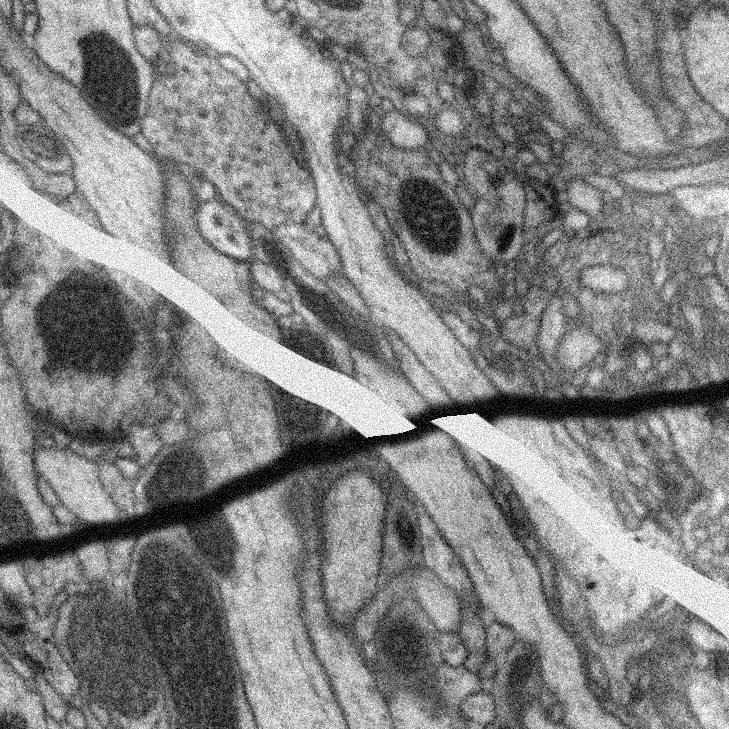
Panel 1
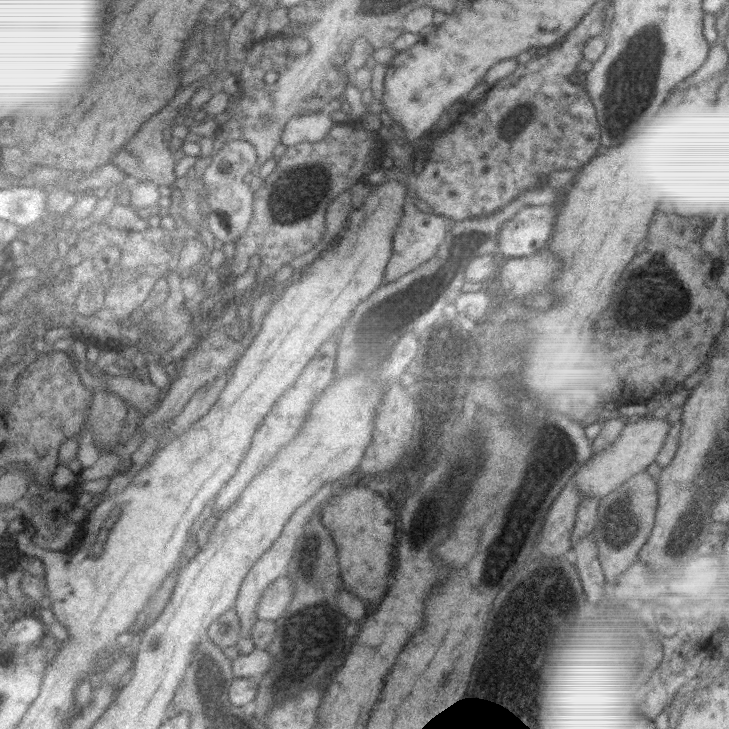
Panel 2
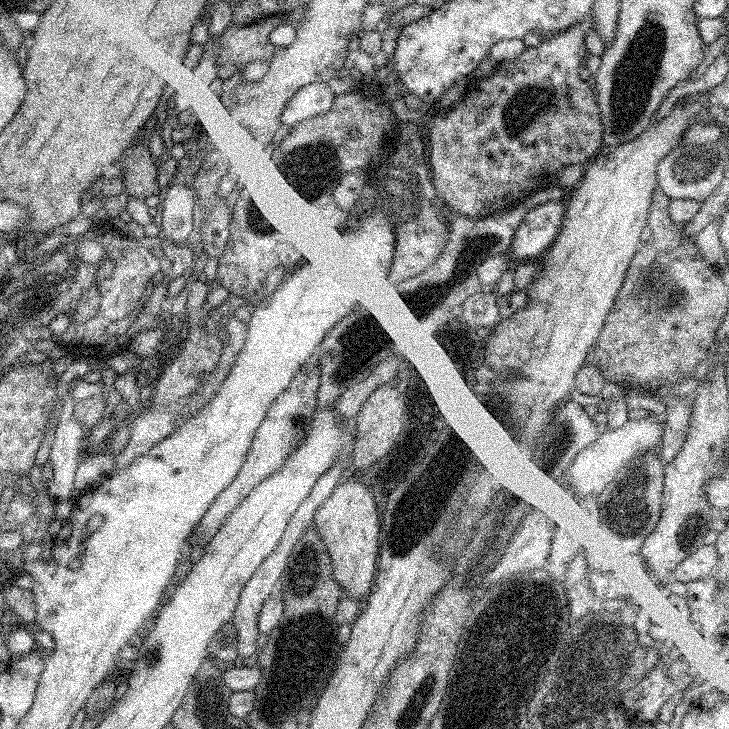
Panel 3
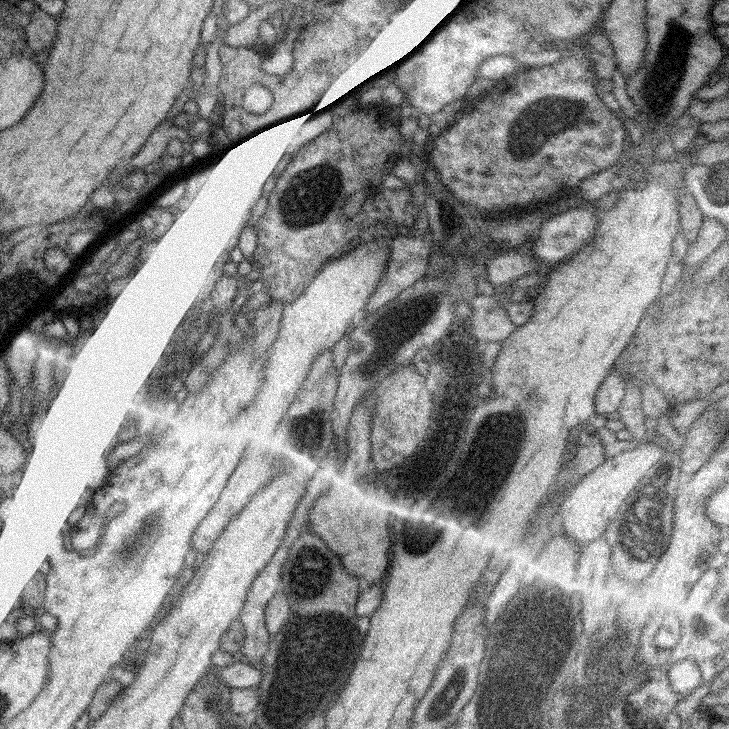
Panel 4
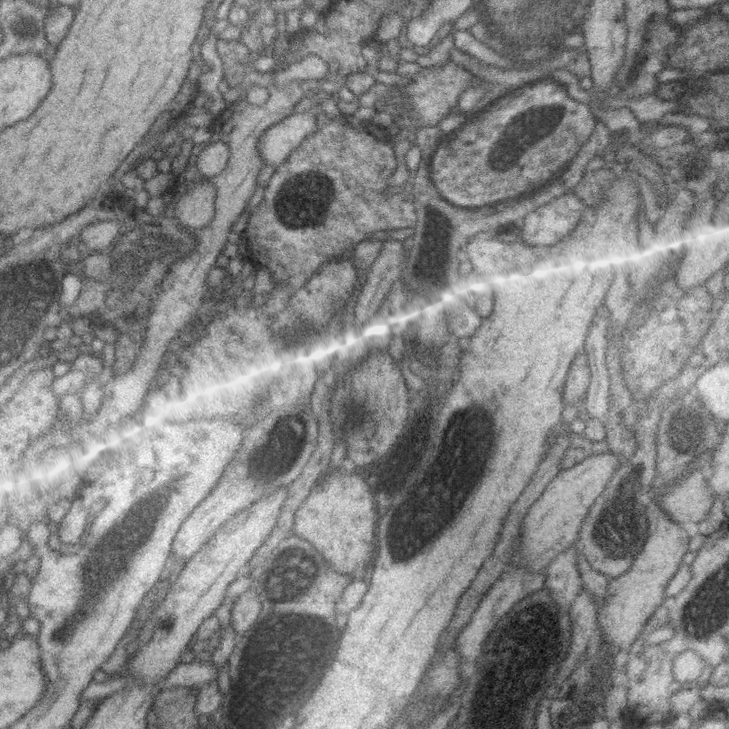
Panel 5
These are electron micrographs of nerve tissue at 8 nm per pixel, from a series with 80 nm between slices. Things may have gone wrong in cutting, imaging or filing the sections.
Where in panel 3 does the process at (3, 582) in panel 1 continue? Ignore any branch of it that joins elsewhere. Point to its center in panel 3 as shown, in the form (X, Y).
(700, 565)

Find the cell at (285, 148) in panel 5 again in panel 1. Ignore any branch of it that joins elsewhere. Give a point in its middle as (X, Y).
(398, 128)

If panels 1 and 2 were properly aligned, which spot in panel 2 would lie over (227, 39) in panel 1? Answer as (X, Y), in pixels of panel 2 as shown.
(507, 46)

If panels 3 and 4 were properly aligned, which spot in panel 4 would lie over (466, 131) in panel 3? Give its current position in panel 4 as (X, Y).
(467, 146)

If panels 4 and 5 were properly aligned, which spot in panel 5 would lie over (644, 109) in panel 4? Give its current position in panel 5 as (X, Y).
(616, 97)

